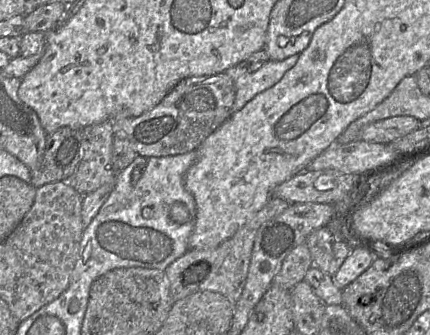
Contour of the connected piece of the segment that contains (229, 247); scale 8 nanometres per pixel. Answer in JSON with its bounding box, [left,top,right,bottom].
[164,197,290,303]

